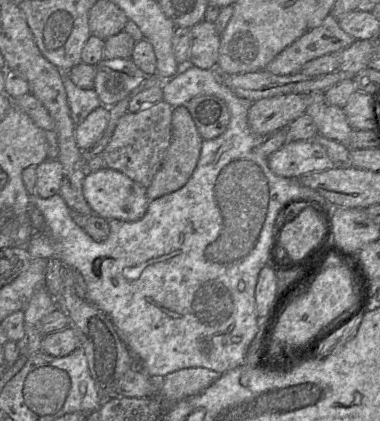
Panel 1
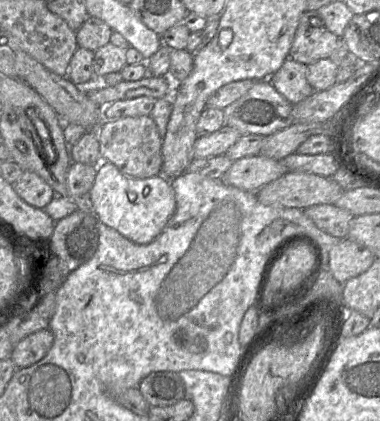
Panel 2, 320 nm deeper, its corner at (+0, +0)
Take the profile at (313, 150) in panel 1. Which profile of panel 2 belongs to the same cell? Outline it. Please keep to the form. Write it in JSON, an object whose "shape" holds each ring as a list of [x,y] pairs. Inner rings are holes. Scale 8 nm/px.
{"shape":[[[258,154],[233,161],[221,180],[241,190],[256,192],[286,172],[287,169],[279,160]]]}

